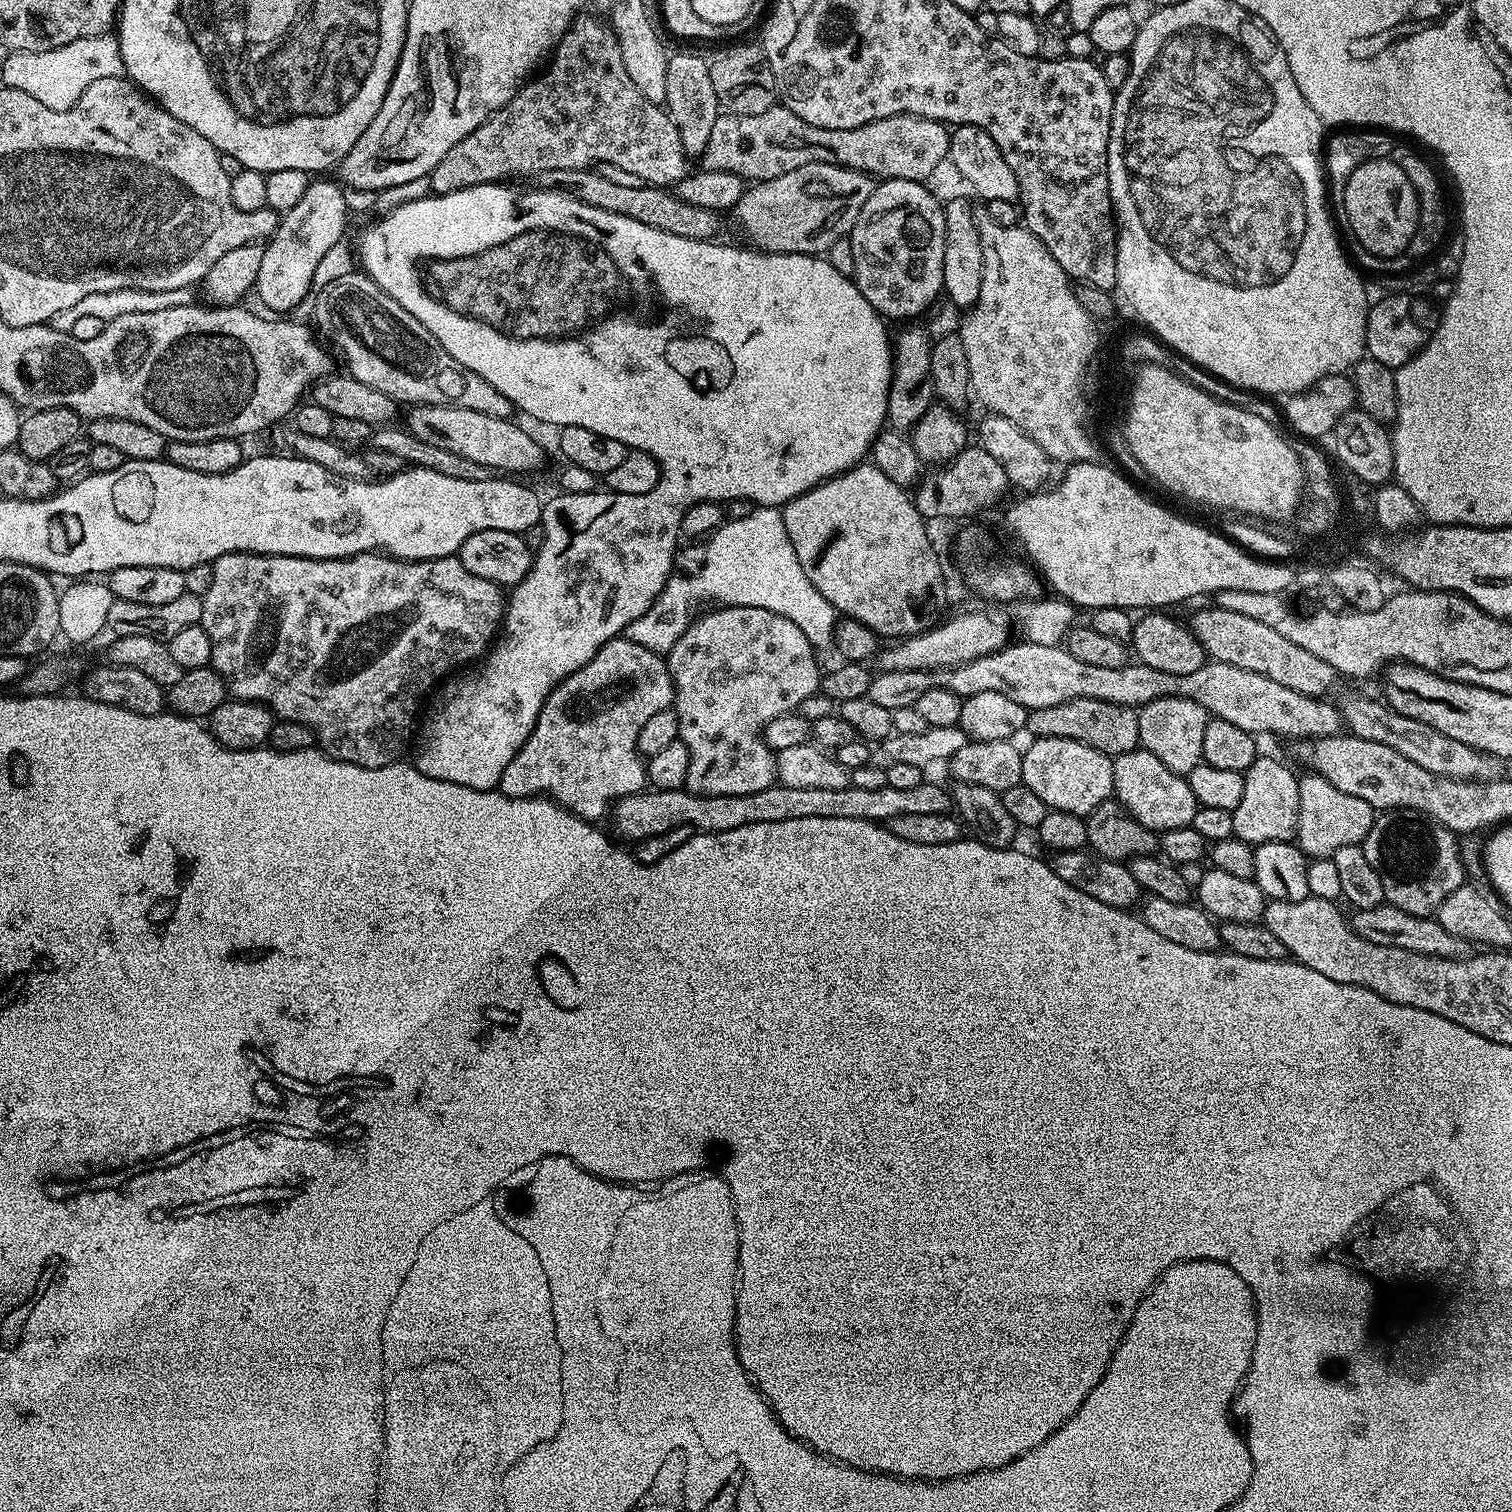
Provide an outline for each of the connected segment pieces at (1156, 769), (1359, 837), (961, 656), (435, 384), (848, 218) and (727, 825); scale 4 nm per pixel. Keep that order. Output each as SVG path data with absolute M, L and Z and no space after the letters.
M1137 746L1126 754L1115 757L1112 762L1114 782L1112 791L1115 799L1142 826L1157 834L1166 830L1178 830L1189 827L1197 810L1194 790L1190 790L1187 779L1174 770L1170 770L1159 760L1154 758L1145 748Z
M1309 771L1308 776L1299 777L1298 790L1298 826L1294 837L1295 843L1300 845L1304 855L1309 858L1331 858L1334 850L1342 850L1342 846L1363 845L1370 826L1376 821L1378 812L1370 806L1370 802L1362 802L1362 798L1354 798L1354 794L1342 794L1338 786L1326 782L1317 772Z
M996 610L1000 612L962 612L950 620L945 619L937 626L928 629L927 632L919 632L917 636L903 637L899 642L883 647L874 657L874 664L881 672L890 672L892 670L926 670L933 671L938 668L951 668L957 664L968 664L974 658L982 658L986 654L1001 652L1002 649L1010 643L1011 632L1014 628L1008 625L1007 611Z
M353 270L320 286L315 296L311 323L333 349L344 351L347 375L358 382L366 382L366 386L390 394L390 398L404 406L458 406L503 420L513 415L514 407L506 394L500 394L490 382L486 382L486 378L465 372L446 352L442 342L438 342L438 338L434 338L434 334L430 334L410 310L394 302L394 298L390 298L390 294L386 294L386 290L363 271Z
M807 164L778 178L745 187L734 215L753 249L814 256L827 253L831 244L845 239L856 224L866 198L874 187L873 177L837 164Z
M777 782L766 790L754 790L754 794L699 796L684 788L636 792L633 796L616 801L610 813L610 821L621 836L621 841L639 842L666 834L666 830L678 830L678 826L690 826L701 833L738 830L738 826L754 822L790 822L790 818L854 818L887 822L898 814L938 814L948 812L949 808L949 793L931 782L913 786L911 790L894 790L890 787L858 790L851 786L842 790L821 790L810 786L805 790Z

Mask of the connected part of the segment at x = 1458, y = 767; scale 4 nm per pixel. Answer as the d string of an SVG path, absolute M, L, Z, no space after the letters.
M1348 692L1338 700L1343 727L1351 735L1366 738L1366 742L1382 742L1382 746L1390 746L1390 750L1398 750L1398 754L1410 758L1410 762L1422 766L1422 770L1430 770L1430 774L1455 780L1491 780L1497 775L1497 761L1493 757L1466 746L1466 742L1446 738L1442 730L1434 730L1434 726L1426 726L1426 722L1406 718L1389 708L1387 703L1377 700L1359 696L1356 692Z

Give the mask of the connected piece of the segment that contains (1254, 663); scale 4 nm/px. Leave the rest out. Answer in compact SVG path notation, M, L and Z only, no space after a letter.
M1215 606L1200 608L1192 616L1190 631L1192 637L1204 647L1205 657L1226 662L1226 666L1238 666L1238 670L1262 674L1262 678L1270 678L1289 690L1298 690L1298 694L1324 698L1338 681L1338 674L1330 662L1322 662L1322 658L1310 654L1310 650L1294 646L1290 638L1282 638L1278 630L1257 622L1255 618L1237 614L1235 610Z

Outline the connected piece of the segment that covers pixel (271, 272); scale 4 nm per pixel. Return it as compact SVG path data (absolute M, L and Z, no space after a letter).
M330 180L309 181L306 188L306 193L293 207L286 213L281 215L277 230L273 232L271 237L263 245L264 253L262 254L262 262L258 266L258 274L254 285L254 292L260 295L260 300L268 308L273 308L273 313L288 314L291 308L296 308L304 300L304 295L308 291L313 291L313 278L318 267L318 262L322 256L334 247L341 243L342 234L346 226L346 218L348 216L348 204L344 194L345 189L337 182Z

